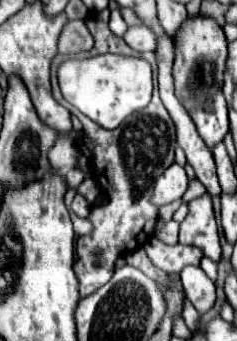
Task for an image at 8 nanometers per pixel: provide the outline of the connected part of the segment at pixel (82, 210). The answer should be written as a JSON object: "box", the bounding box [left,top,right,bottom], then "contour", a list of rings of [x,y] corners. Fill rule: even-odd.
{"box":[71,195,89,217],"contour":[[[75,195],[75,199],[73,199],[73,203],[71,203],[71,211],[77,215],[77,217],[87,217],[89,215],[89,203],[81,197],[81,195]]]}

